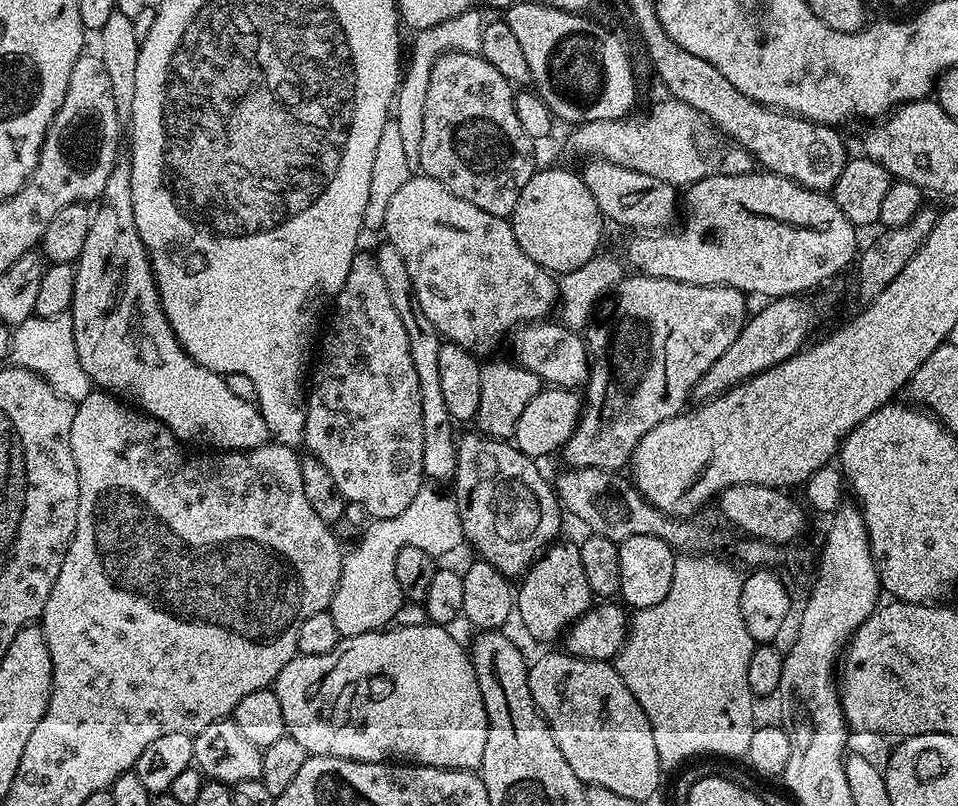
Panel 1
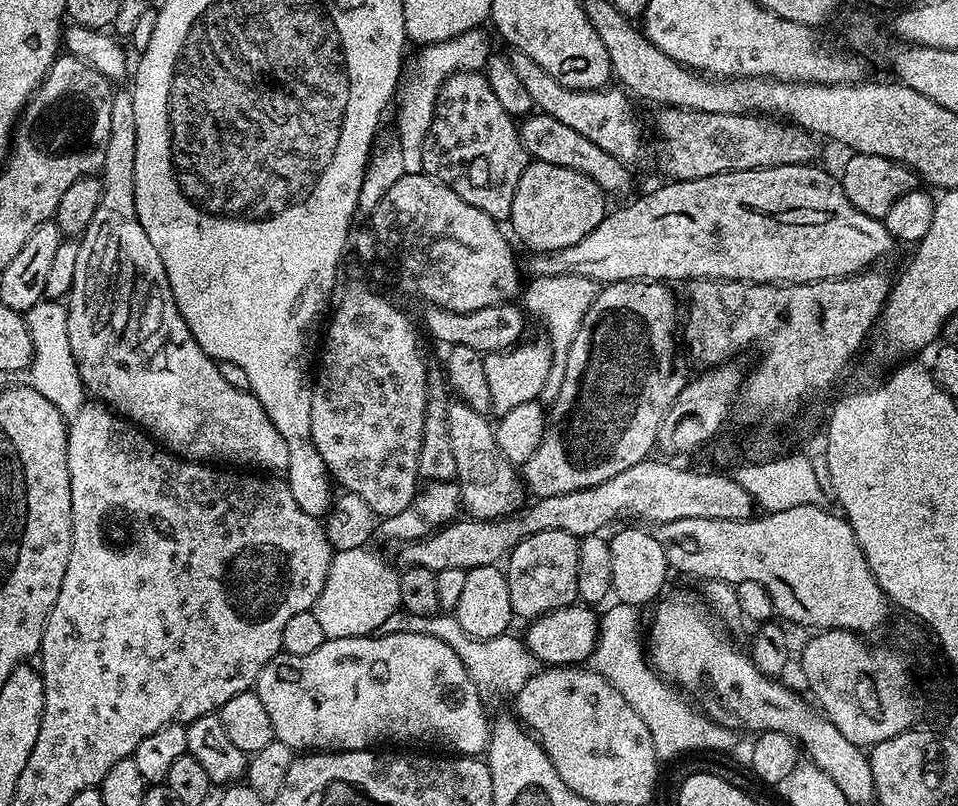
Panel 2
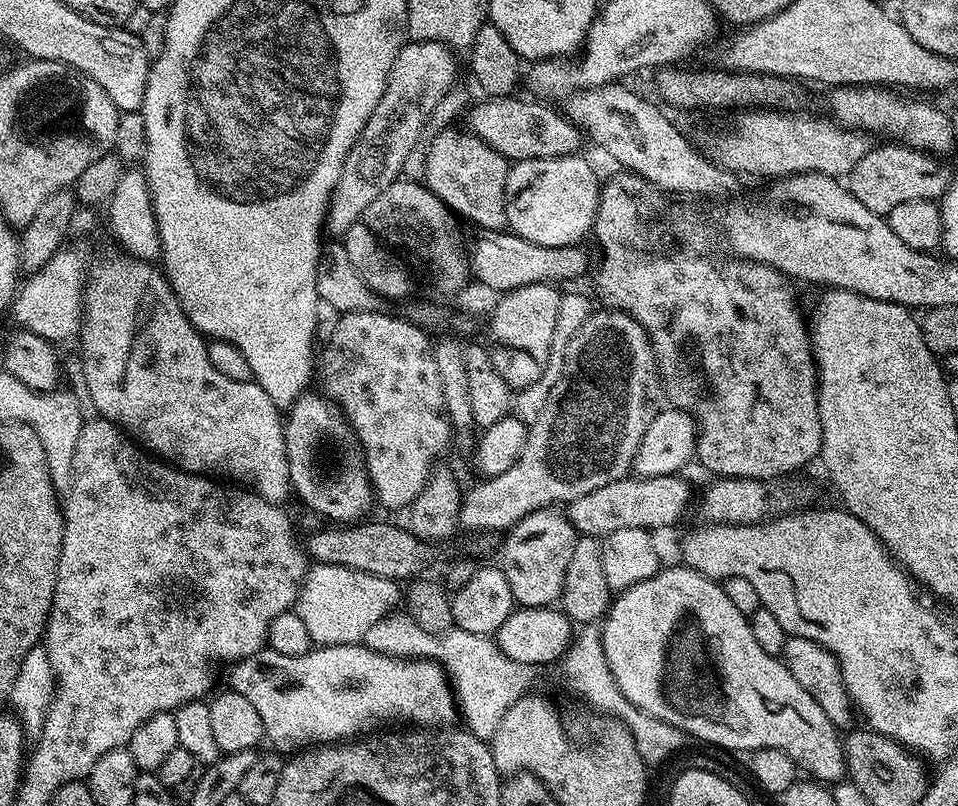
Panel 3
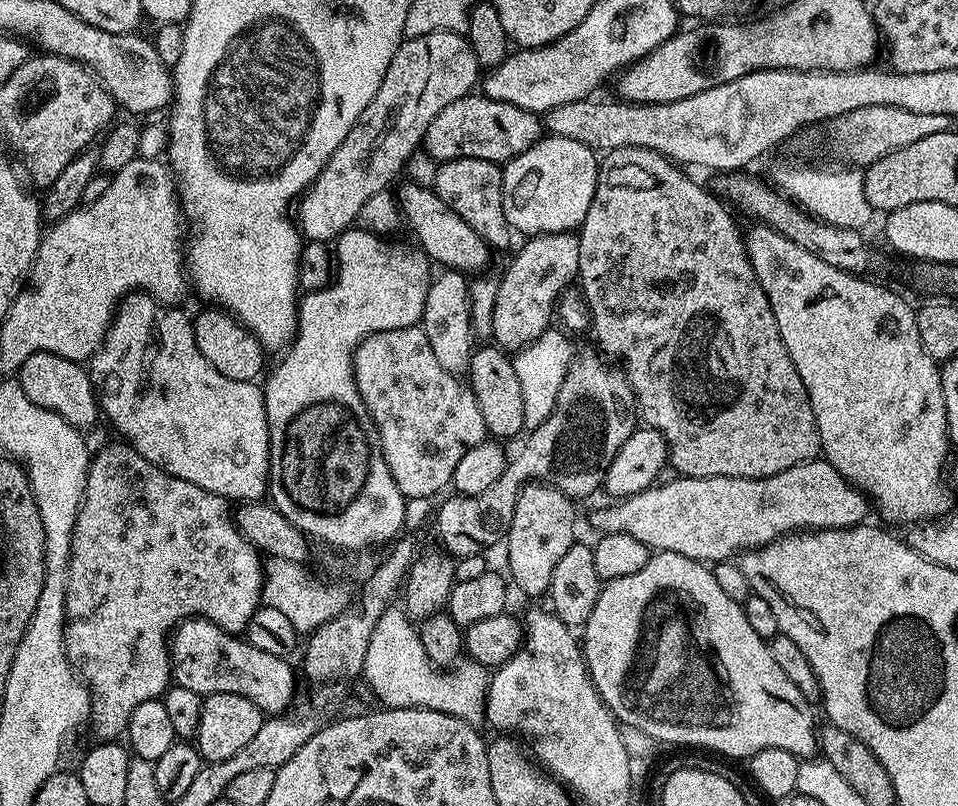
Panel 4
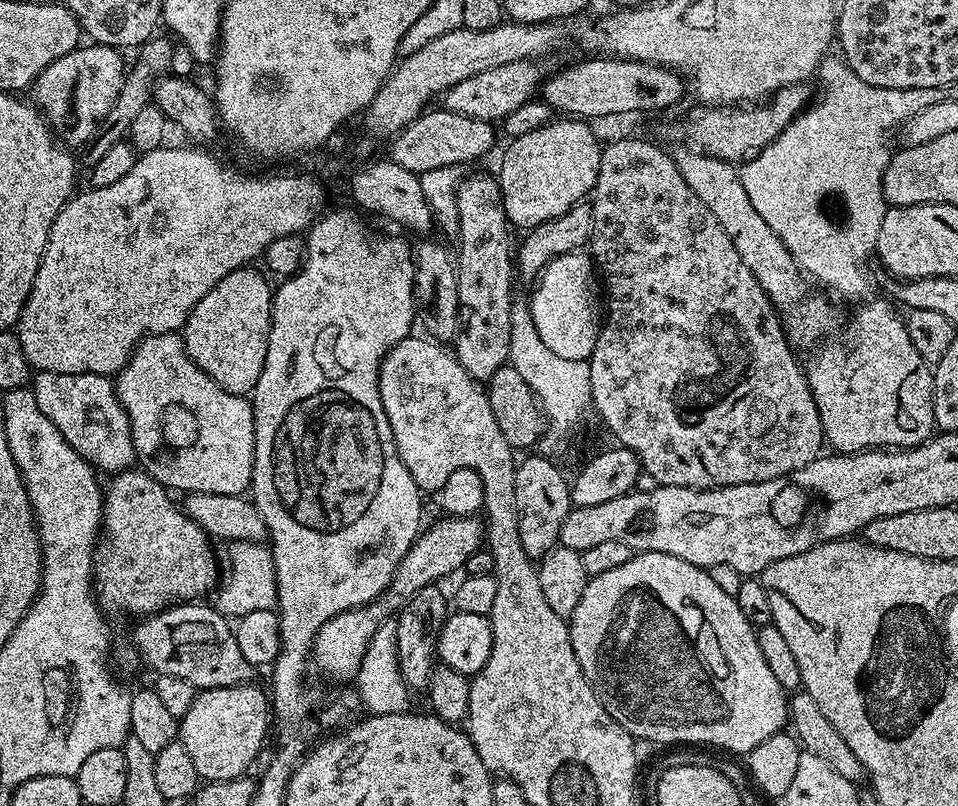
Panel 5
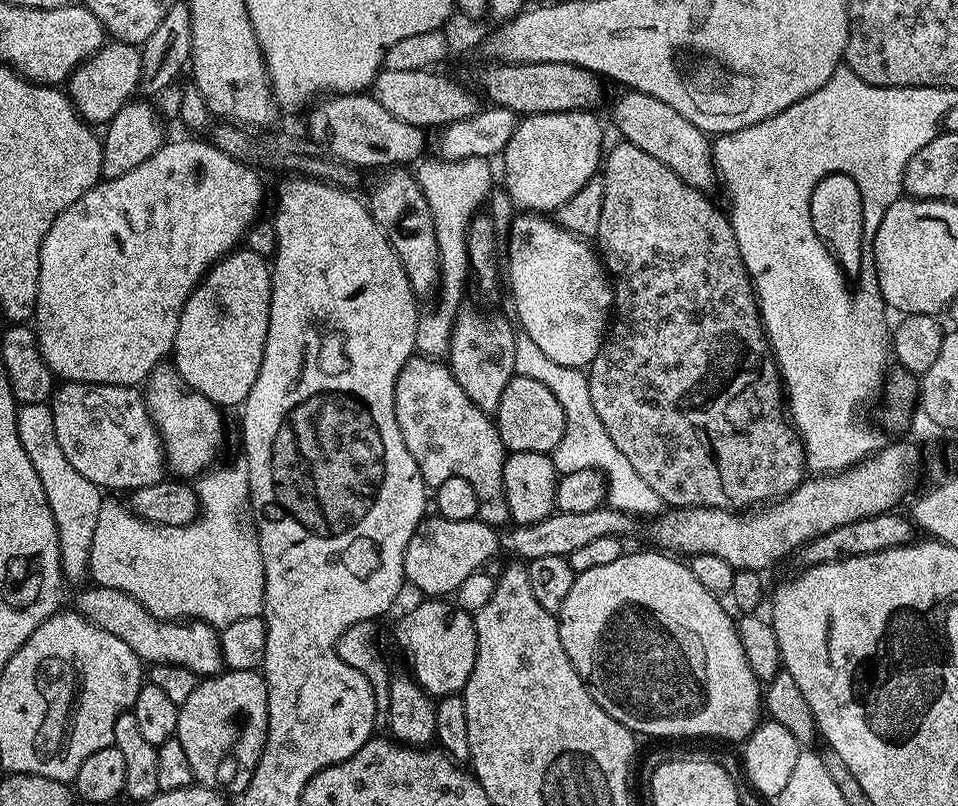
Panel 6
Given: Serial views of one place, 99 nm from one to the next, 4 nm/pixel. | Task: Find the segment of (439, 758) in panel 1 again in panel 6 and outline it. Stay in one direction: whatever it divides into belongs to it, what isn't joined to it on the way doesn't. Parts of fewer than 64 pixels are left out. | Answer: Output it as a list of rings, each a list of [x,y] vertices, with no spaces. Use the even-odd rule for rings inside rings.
[[[88,586],[85,592],[78,593],[74,608],[91,624],[106,630],[106,634],[122,638],[122,642],[126,642],[126,646],[130,646],[130,650],[134,650],[145,665],[182,666],[197,678],[219,676],[225,671],[220,633],[205,620],[159,620],[151,616],[137,600],[130,598],[130,594],[99,586]]]

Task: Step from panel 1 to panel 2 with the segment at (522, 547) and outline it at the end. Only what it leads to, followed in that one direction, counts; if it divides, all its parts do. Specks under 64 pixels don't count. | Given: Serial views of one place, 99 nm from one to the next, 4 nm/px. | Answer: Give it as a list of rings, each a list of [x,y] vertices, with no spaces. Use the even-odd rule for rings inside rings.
[[[459,402],[449,403],[448,417],[454,462],[458,462],[463,511],[473,520],[498,520],[501,516],[508,516],[523,508],[526,503],[526,485],[521,473],[505,458],[502,450],[498,450],[493,421],[488,421],[489,417],[485,413],[470,410],[470,406]]]

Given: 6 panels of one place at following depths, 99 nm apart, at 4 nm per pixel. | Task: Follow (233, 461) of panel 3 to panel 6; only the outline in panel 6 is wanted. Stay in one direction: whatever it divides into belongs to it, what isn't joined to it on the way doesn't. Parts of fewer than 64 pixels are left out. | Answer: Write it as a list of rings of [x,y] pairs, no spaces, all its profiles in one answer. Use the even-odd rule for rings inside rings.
[[[161,362],[157,364],[146,381],[146,389],[143,393],[145,404],[148,406],[148,413],[152,416],[152,421],[156,423],[157,430],[160,431],[160,438],[164,441],[164,459],[166,468],[173,477],[176,478],[196,478],[200,473],[208,471],[213,467],[216,455],[220,452],[220,447],[224,444],[224,420],[220,417],[221,409],[214,402],[210,402],[202,394],[193,392],[187,384],[181,380],[180,375],[171,363]]]

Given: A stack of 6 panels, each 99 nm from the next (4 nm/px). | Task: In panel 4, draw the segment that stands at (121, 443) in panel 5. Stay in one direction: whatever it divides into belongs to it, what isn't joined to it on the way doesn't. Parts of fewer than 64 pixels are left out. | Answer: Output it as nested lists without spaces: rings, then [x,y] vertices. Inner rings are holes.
[[[35,352],[30,354],[30,358],[26,358],[26,362],[22,362],[18,379],[22,390],[26,390],[26,398],[30,398],[34,406],[54,410],[54,414],[66,418],[66,422],[70,422],[75,428],[88,430],[96,416],[98,420],[101,411],[96,402],[96,391],[92,389],[91,375],[80,368],[83,367],[75,360],[67,360],[49,352]]]

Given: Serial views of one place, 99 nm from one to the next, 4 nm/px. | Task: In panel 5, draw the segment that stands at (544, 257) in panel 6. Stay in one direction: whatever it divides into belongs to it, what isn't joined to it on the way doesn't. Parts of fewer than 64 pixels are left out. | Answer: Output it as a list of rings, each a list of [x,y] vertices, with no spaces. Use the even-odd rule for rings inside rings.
[[[583,251],[556,256],[544,267],[534,287],[530,311],[538,338],[561,358],[587,360],[602,327],[602,292],[591,259]]]

